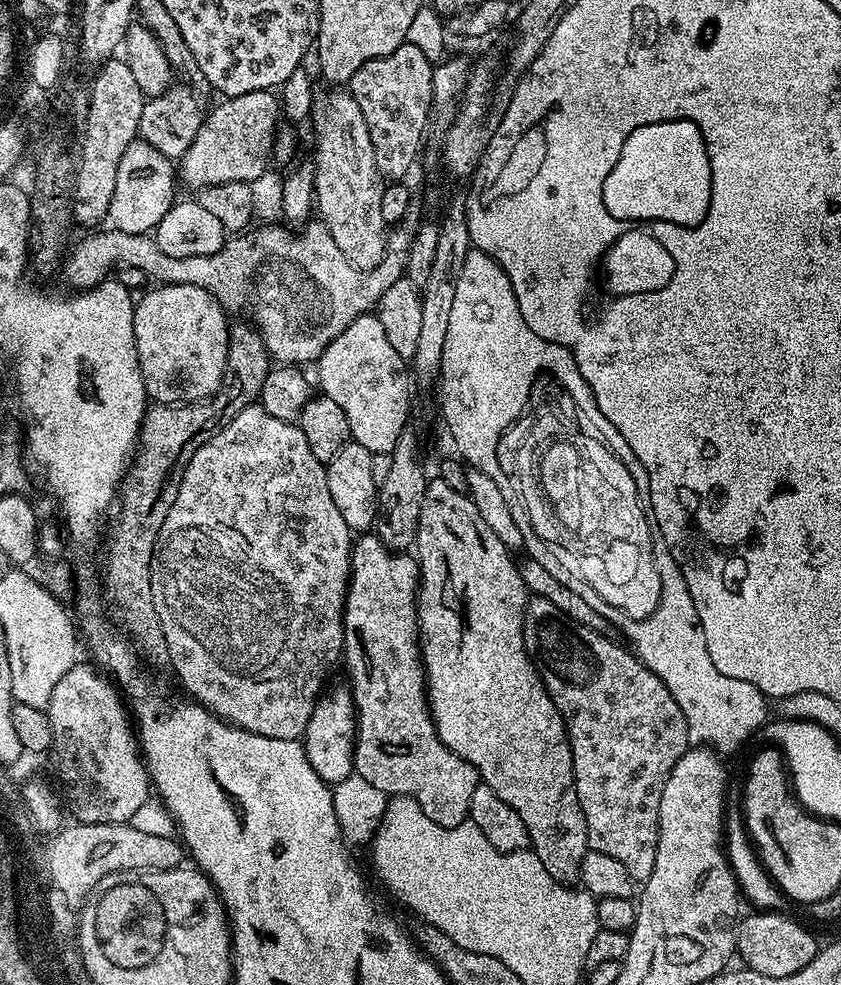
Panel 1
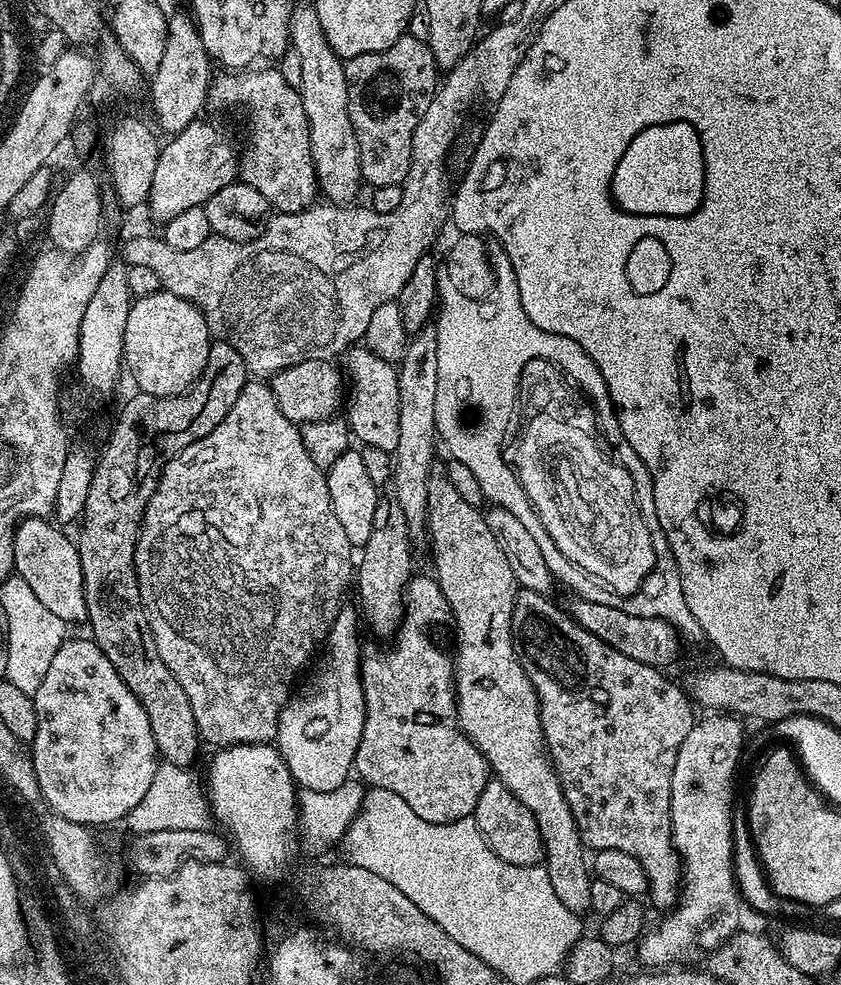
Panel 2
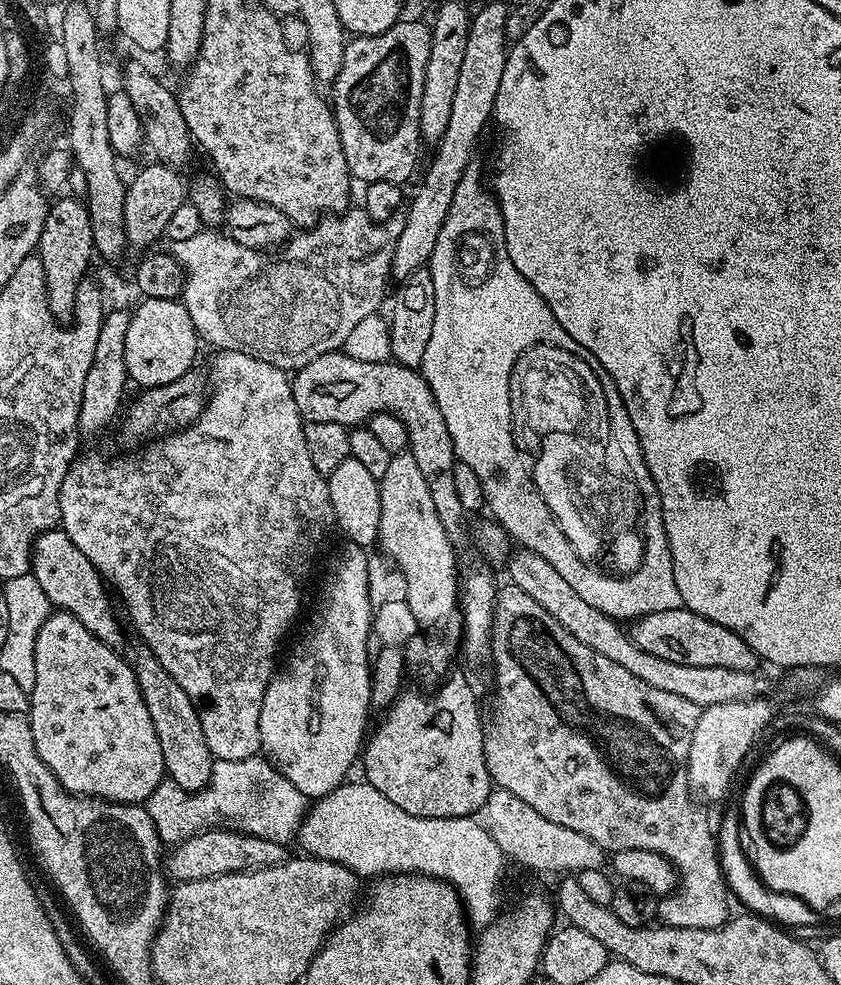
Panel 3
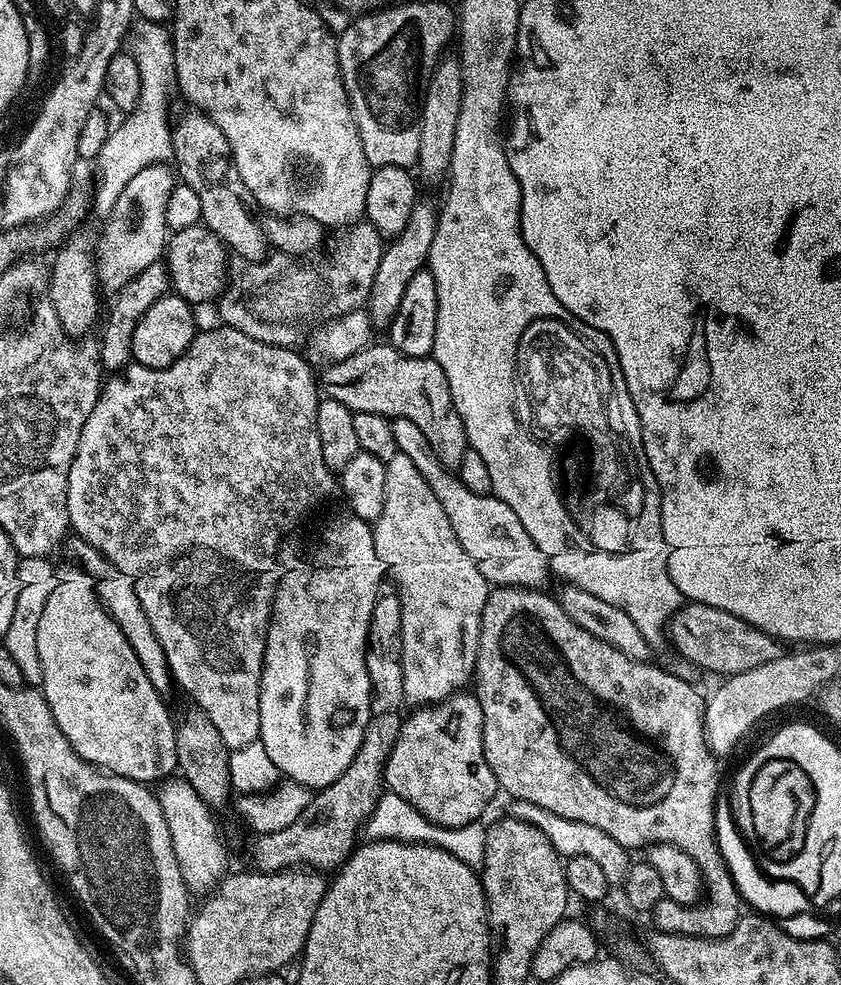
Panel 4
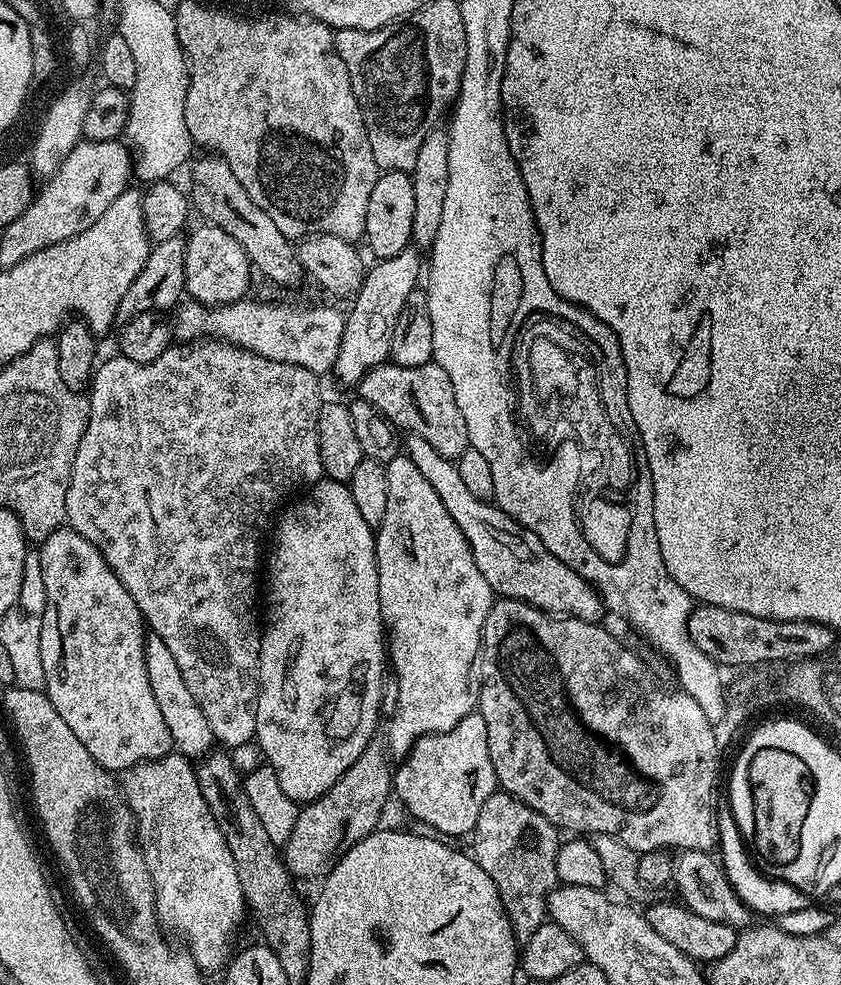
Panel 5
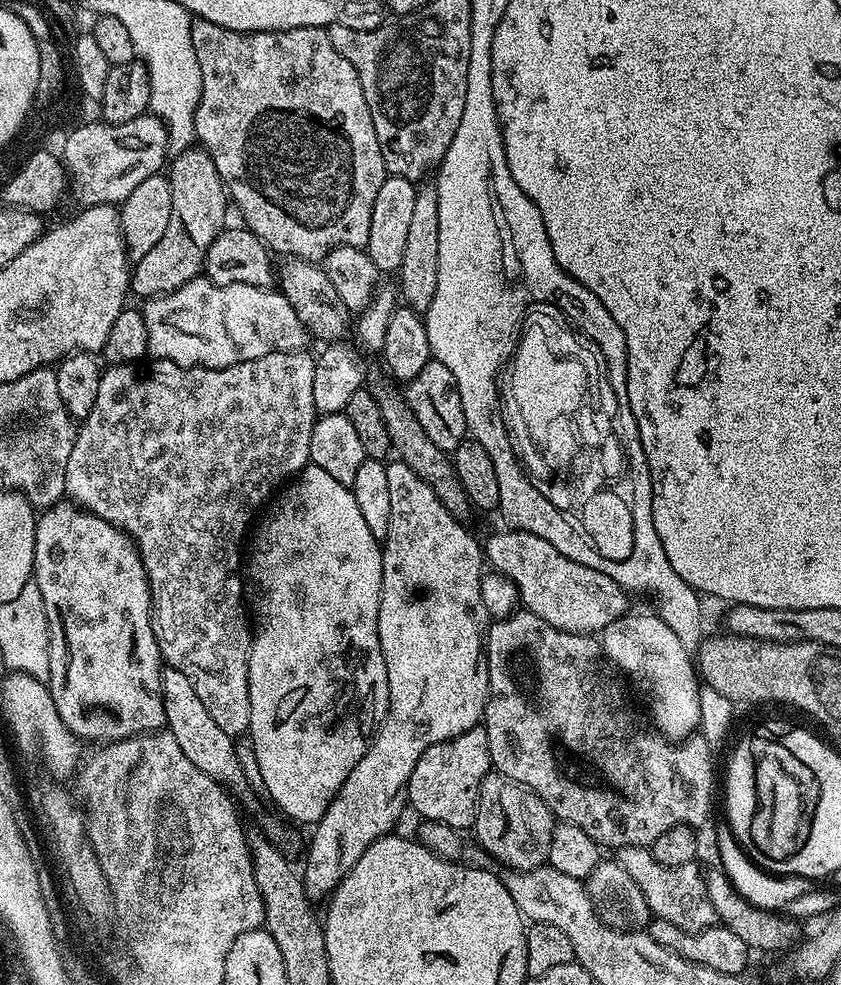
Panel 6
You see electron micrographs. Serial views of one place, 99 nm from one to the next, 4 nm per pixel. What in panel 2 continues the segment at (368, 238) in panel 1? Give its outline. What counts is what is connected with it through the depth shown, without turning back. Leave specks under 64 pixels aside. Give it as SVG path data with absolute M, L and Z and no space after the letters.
M296 20L296 38L290 42L293 51L298 54L298 62L302 62L302 82L298 89L302 98L302 106L306 110L308 129L310 130L310 148L312 164L316 167L316 180L319 191L325 201L341 206L348 206L362 189L360 174L360 147L356 137L356 128L350 118L348 105L348 87L346 86L345 61L330 46L319 20Z

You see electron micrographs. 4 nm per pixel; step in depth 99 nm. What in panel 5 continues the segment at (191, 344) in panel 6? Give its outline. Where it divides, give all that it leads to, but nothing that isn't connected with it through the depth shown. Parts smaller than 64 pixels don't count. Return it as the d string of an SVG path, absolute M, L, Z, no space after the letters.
M243 298L221 306L209 306L198 301L181 303L175 311L175 335L184 342L214 337L225 339L236 347L248 349L271 361L286 361L287 364L302 366L317 376L329 373L337 360L345 330L345 313L332 306L316 306L302 310L288 304L262 302Z

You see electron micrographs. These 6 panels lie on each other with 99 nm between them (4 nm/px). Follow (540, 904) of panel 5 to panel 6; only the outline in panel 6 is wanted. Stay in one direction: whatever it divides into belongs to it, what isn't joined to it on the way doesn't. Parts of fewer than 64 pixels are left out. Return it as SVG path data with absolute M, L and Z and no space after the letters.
M489 770L482 778L482 786L476 803L475 843L488 853L493 861L505 864L514 872L533 872L548 863L550 838L557 821L552 811L524 785L506 778L502 773Z

